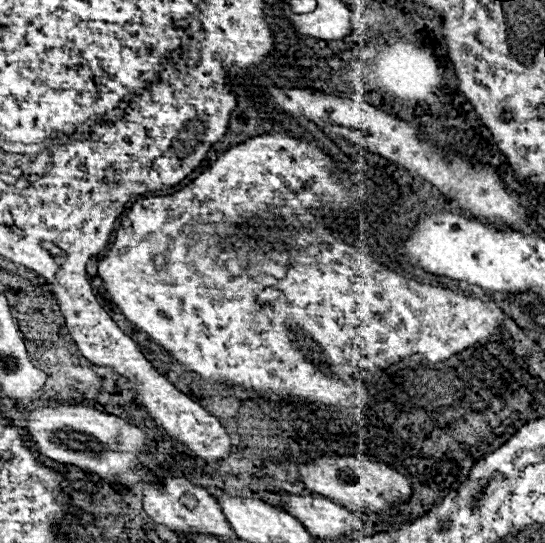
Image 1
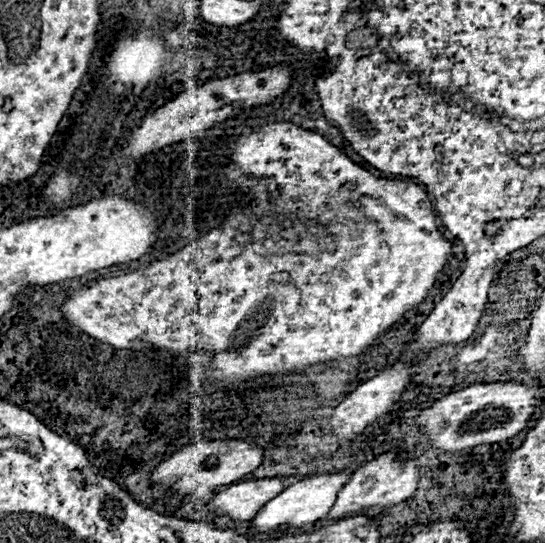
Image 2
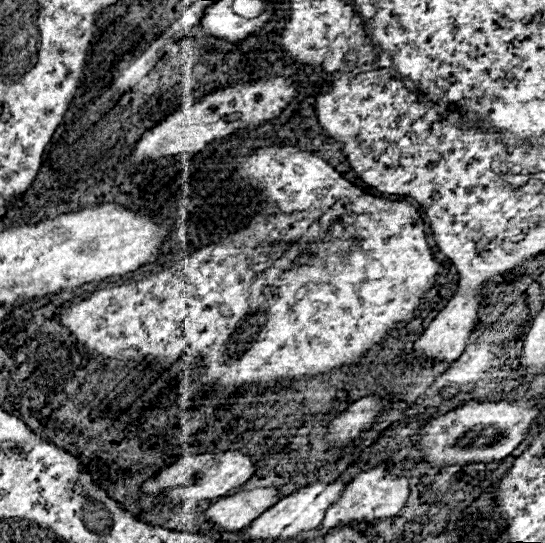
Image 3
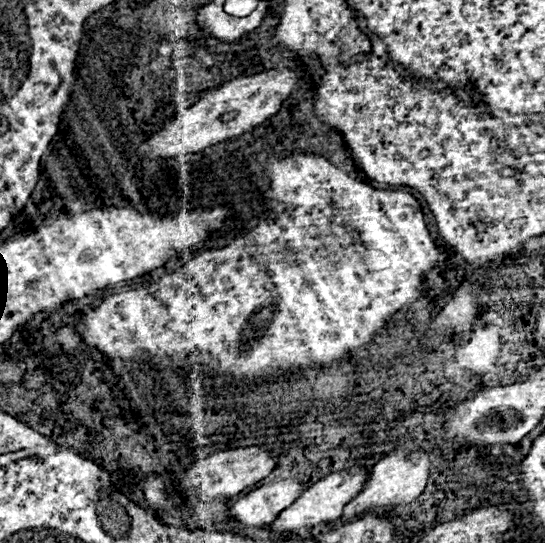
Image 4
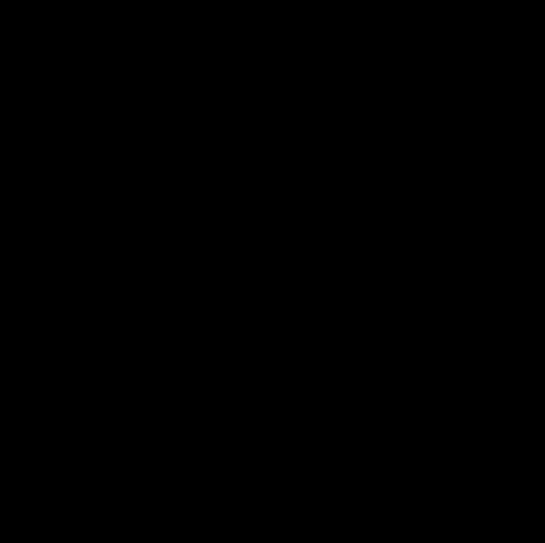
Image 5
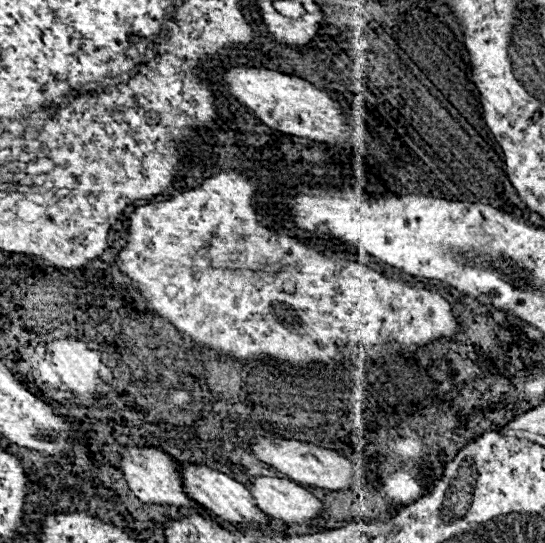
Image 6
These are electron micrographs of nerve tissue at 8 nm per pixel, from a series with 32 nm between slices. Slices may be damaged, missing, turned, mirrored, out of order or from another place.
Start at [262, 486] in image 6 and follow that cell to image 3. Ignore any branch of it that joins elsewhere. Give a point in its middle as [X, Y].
[234, 514]

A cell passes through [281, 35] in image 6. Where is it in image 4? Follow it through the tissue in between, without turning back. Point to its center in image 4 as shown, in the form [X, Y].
[211, 18]

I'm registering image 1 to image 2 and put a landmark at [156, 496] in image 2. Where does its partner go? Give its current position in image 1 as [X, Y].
[402, 508]

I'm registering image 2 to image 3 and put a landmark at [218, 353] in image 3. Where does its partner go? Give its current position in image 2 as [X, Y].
[228, 339]

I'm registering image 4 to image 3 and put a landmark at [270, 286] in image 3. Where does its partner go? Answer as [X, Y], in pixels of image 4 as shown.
[275, 282]

